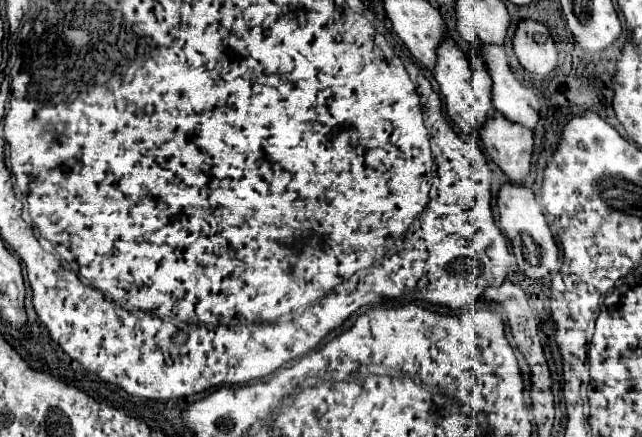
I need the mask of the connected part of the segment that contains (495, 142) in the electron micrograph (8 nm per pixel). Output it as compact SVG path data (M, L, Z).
M496 109L490 113L480 131L484 151L504 171L510 183L522 183L532 167L534 141L532 133L516 123L510 123Z

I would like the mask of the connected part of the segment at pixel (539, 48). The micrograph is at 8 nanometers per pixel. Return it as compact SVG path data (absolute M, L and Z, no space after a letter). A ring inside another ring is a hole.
M522 21L514 35L514 51L520 65L532 75L548 77L560 67L554 39L542 23Z

